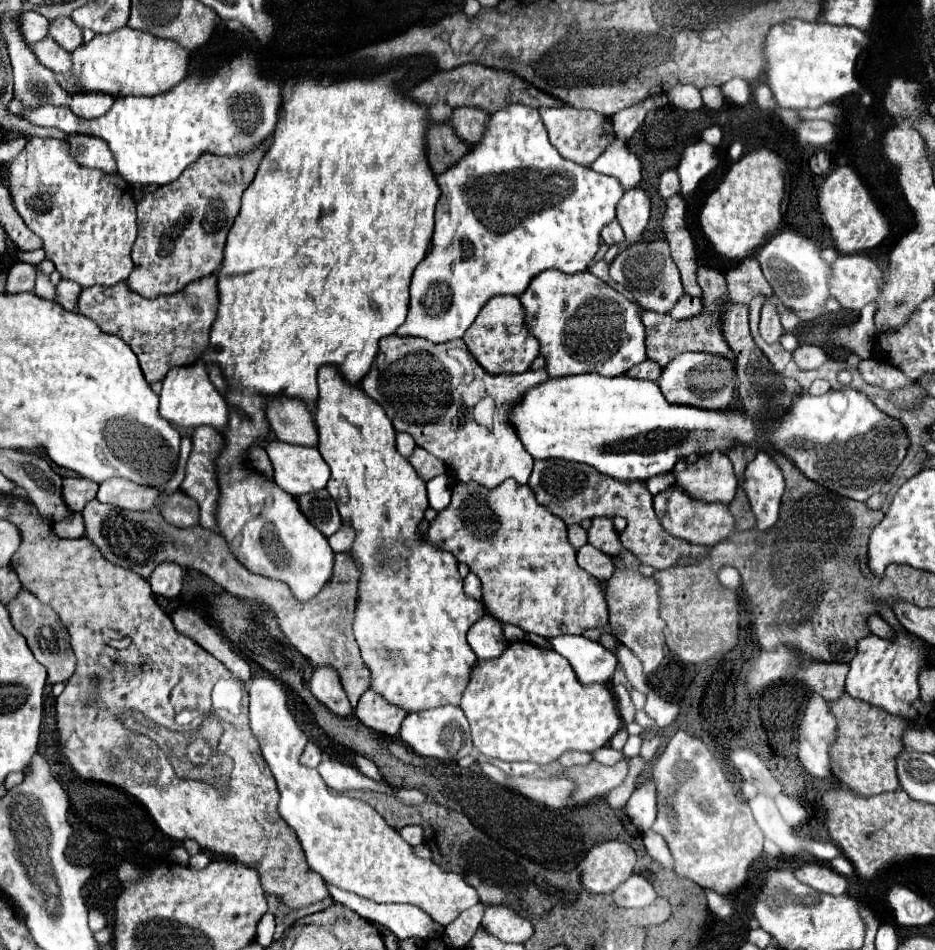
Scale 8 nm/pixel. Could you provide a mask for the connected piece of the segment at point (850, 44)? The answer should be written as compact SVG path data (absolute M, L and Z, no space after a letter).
M787 20L769 30L765 40L767 82L781 108L821 108L859 88L855 64L863 50L871 46L865 32L853 26L833 26L827 22Z

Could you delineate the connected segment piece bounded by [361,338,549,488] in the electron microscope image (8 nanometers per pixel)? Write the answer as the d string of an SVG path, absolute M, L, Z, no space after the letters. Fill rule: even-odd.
M405 338L405 350L399 350L397 346L387 346L385 350L383 346L383 352L375 358L375 368L367 380L361 380L361 388L383 406L397 432L411 434L417 446L451 466L449 472L455 482L477 482L485 488L497 488L507 478L527 484L533 472L531 454L523 448L509 416L529 388L547 380L549 376L545 370L487 374L471 356L463 340L435 344L423 338ZM395 360L401 360L403 364L397 368L397 364L393 366ZM389 384L395 384L393 390ZM483 398L495 400L495 420L491 426L481 426L475 420L475 406Z

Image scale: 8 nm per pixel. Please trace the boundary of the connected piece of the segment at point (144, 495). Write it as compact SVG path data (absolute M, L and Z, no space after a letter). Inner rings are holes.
M111 478L99 486L96 499L105 504L113 504L123 510L149 512L159 498L159 488L139 486L131 480Z

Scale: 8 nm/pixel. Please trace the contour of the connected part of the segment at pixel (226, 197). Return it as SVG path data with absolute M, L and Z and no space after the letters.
M265 146L233 158L203 154L177 180L159 186L137 204L139 236L131 256L135 268L127 278L133 292L143 298L171 296L189 282L219 270L227 232L239 214L241 196L253 182L263 154Z

